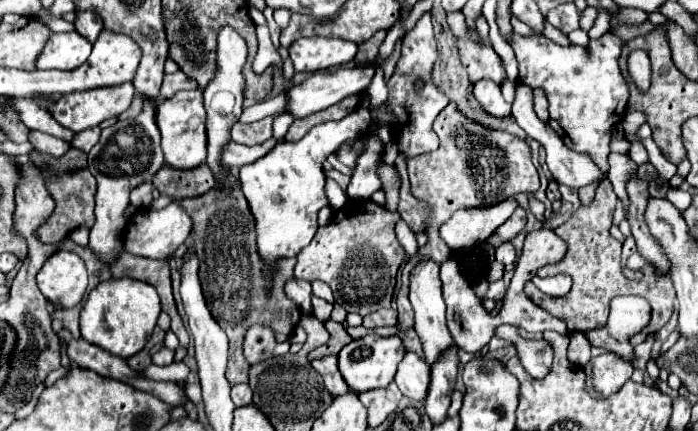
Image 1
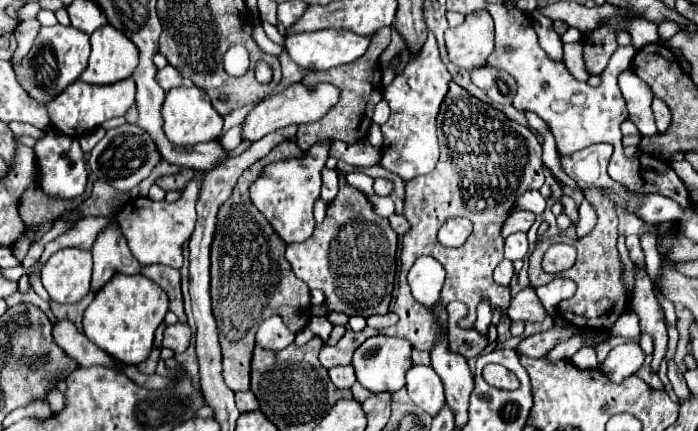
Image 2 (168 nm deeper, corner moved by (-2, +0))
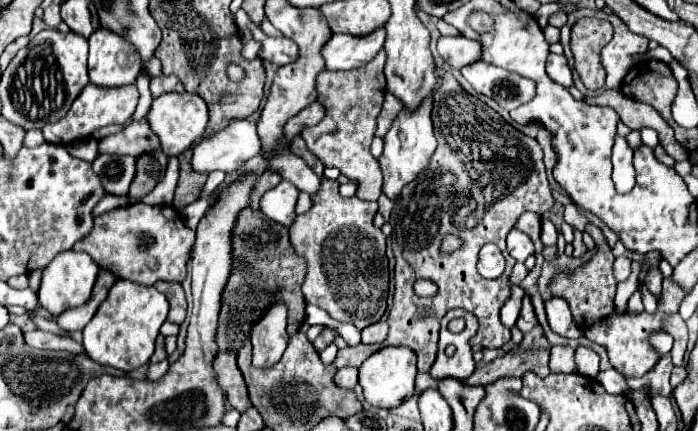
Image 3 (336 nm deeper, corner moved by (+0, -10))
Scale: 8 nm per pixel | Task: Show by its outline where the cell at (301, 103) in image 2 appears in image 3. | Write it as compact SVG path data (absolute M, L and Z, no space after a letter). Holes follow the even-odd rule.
M237 119L229 123L227 129L195 145L193 169L205 173L221 169L229 173L239 169L259 151L261 151L261 137L257 135L257 123L249 119Z

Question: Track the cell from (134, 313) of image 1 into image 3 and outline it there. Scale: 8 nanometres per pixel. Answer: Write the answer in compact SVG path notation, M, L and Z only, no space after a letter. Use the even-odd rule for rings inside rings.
M117 279L111 287L107 299L101 303L93 319L83 329L83 347L87 355L99 365L109 365L121 369L125 373L147 365L153 351L155 339L159 335L159 327L165 323L169 311L169 303L163 293L155 287L137 285L133 281Z

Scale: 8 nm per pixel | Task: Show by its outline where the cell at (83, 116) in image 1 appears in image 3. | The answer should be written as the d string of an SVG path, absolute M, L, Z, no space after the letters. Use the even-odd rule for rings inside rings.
M89 83L85 87L85 91L81 91L81 95L73 101L73 105L69 107L65 117L61 117L57 123L51 123L51 125L43 127L45 141L55 143L55 145L71 145L79 139L91 137L101 127L107 127L107 125L113 125L113 123L125 125L133 117L137 101L139 101L139 91L137 91L135 85L107 89L107 87L97 87L97 85Z

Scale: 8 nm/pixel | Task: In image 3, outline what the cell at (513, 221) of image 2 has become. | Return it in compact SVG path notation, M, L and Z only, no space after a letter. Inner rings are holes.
M523 213L523 215L517 219L515 227L517 227L519 231L527 233L527 235L535 241L535 239L539 239L539 233L541 233L541 217L539 217L537 213Z

